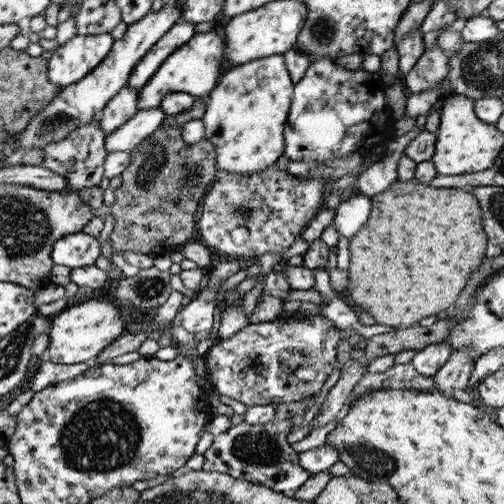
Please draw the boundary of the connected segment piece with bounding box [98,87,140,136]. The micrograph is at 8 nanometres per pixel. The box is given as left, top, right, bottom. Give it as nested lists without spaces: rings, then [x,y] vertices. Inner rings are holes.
[[[122,87],[117,96],[112,97],[112,100],[103,108],[98,116],[98,122],[107,136],[136,115],[139,111],[138,96],[140,96],[140,89]]]

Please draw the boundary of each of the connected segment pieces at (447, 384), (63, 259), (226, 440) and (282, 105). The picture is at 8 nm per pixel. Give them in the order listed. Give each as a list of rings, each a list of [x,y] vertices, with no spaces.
[[[468,348],[452,352],[444,366],[433,376],[436,391],[445,398],[452,399],[454,390],[468,390],[474,362]]]
[[[80,231],[54,242],[51,258],[56,265],[74,269],[94,265],[100,256],[101,248],[98,238]]]
[[[291,419],[274,420],[262,425],[240,423],[215,436],[212,446],[203,454],[202,470],[221,472],[237,479],[266,485],[276,492],[289,493],[298,490],[311,474],[298,463],[298,452],[288,443],[292,430]]]
[[[283,54],[266,56],[261,59],[232,66],[207,95],[206,112],[202,121],[206,127],[205,138],[214,146],[219,173],[252,174],[275,167],[285,150],[284,128],[288,121],[294,81],[290,78]]]

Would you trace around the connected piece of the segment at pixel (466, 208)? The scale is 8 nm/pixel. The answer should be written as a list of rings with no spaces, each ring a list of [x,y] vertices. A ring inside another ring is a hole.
[[[397,180],[387,190],[384,190],[381,194],[372,197],[372,214],[370,214],[370,220],[366,222],[366,226],[350,240],[350,284],[348,284],[348,290],[350,290],[350,296],[352,300],[362,308],[366,310],[375,322],[378,324],[384,324],[384,326],[394,326],[399,328],[405,328],[415,326],[414,322],[426,318],[426,316],[434,316],[438,314],[440,310],[446,310],[448,306],[452,306],[456,302],[456,298],[460,296],[462,288],[468,284],[470,276],[476,272],[476,268],[482,264],[482,260],[486,258],[486,233],[484,227],[482,227],[483,211],[481,210],[480,203],[476,199],[476,196],[472,194],[470,189],[460,188],[428,188],[428,185],[415,182],[401,182]]]

